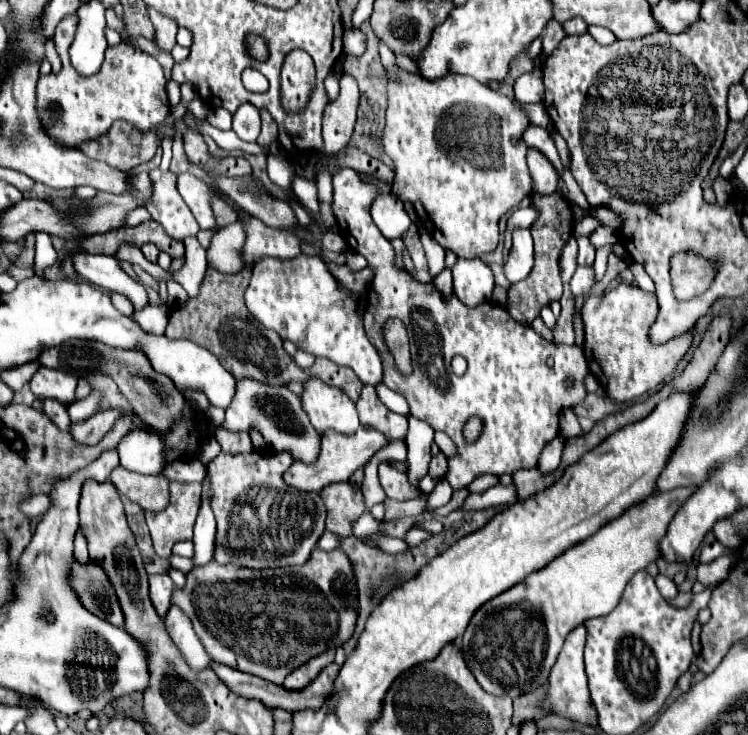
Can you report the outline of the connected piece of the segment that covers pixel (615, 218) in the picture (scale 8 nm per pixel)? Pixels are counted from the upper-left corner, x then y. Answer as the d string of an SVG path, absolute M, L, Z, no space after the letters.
M598 208L596 212L592 212L592 216L596 216L602 226L610 226L614 230L618 230L622 226L622 218L610 208Z

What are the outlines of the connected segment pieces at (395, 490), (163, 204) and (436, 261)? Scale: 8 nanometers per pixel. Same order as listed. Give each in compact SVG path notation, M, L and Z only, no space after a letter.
M388 462L378 464L378 478L386 496L392 500L410 500L420 496L420 490L412 490L412 486L408 486L408 476Z
M154 168L150 172L154 182L154 196L148 206L144 206L156 222L160 222L168 236L176 240L184 240L186 236L198 234L198 222L192 218L192 212L188 210L186 202L176 190L176 174L162 172L160 168Z
M426 230L420 234L420 238L422 238L422 246L426 250L426 258L428 258L428 272L434 282L436 276L444 270L444 248L436 240L432 240Z

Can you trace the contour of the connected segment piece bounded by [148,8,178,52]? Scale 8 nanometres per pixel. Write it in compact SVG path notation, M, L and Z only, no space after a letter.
M148 8L148 16L156 28L156 46L162 52L172 52L172 48L176 46L176 32L178 32L178 24L174 24L170 18L166 18L164 14Z

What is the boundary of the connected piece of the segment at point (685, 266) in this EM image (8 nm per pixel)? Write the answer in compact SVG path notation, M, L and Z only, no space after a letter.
M676 254L672 258L672 286L680 300L690 300L702 294L712 284L712 264L704 258L692 258L692 254Z

